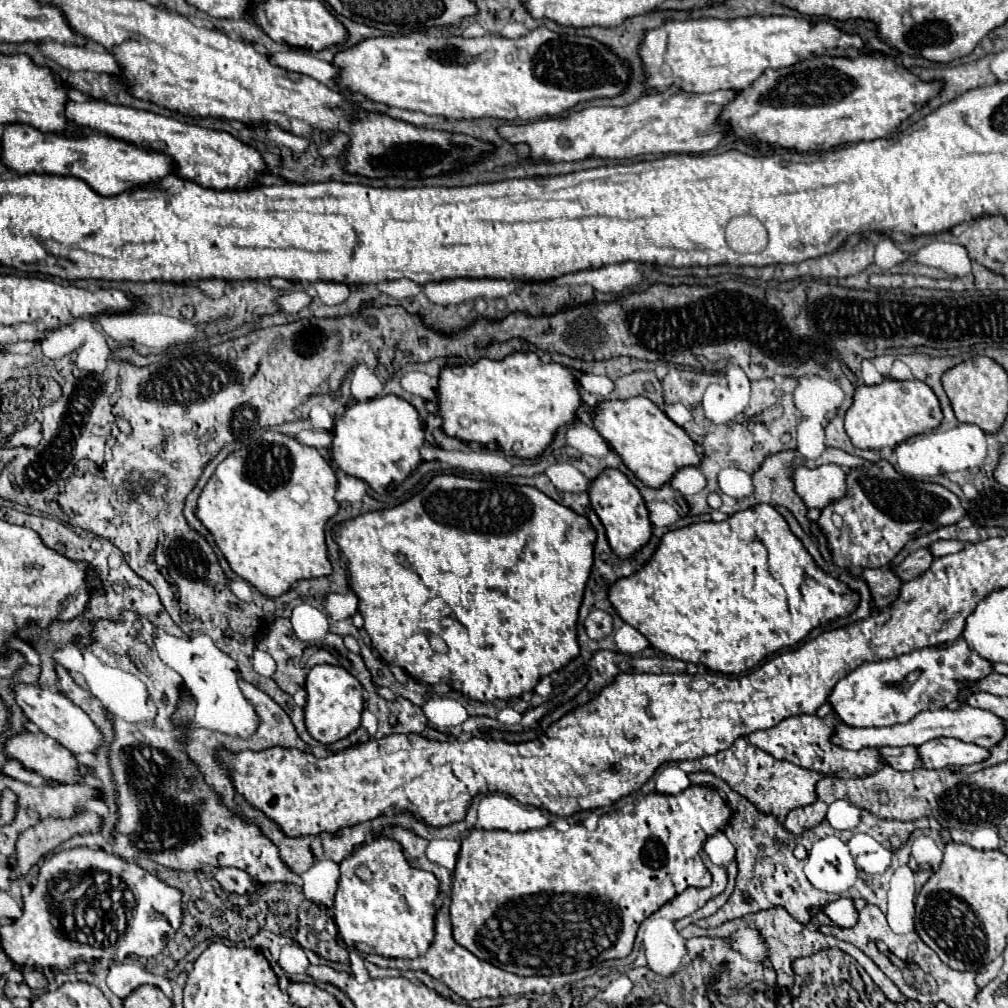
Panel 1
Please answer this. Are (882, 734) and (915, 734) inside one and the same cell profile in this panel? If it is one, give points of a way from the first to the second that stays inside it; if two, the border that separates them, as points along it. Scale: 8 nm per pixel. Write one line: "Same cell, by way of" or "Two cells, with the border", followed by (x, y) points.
Same cell, by way of (899, 732)

